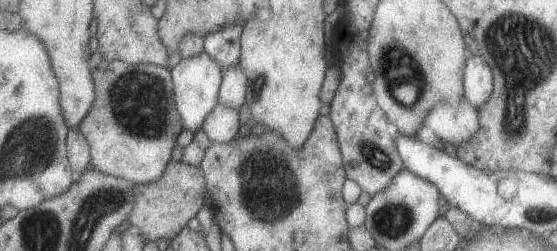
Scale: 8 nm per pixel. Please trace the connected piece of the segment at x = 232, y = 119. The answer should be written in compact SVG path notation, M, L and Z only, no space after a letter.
M220 101L205 121L204 128L213 142L224 144L240 135L240 117L239 109Z

